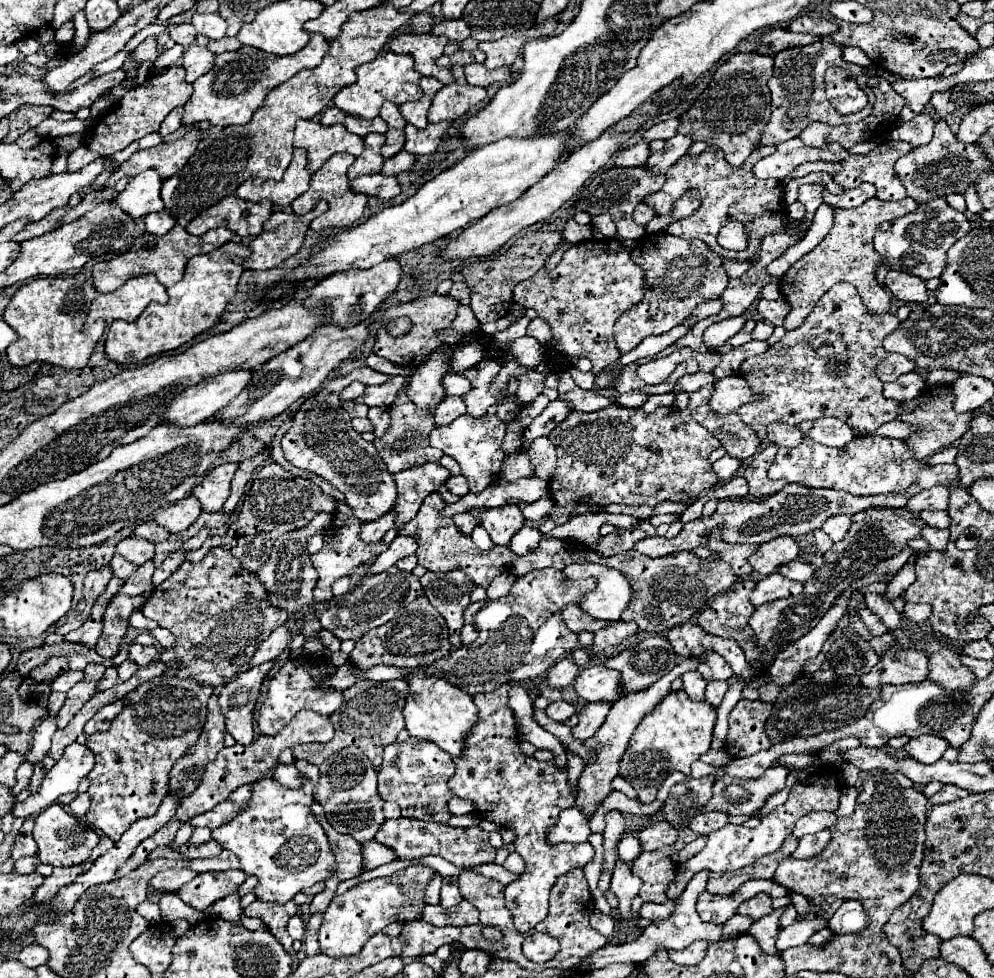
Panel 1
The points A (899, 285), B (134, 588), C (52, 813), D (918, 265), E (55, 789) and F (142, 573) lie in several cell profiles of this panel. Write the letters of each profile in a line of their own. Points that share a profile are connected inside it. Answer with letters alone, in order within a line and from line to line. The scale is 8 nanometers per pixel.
A
B F
C
D
E

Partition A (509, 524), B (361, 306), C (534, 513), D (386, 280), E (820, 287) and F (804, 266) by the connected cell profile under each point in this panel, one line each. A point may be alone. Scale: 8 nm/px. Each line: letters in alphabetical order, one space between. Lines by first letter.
A
B D
C
E F

